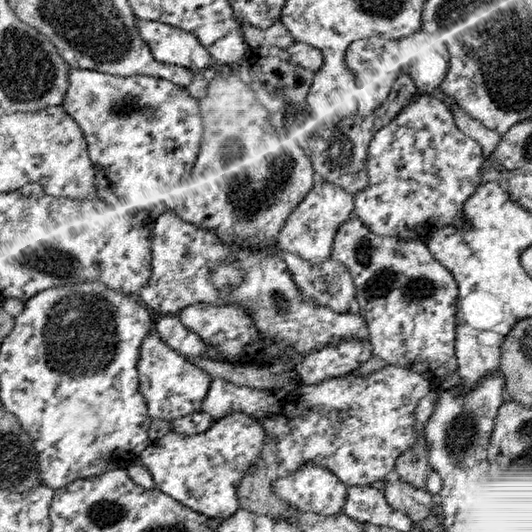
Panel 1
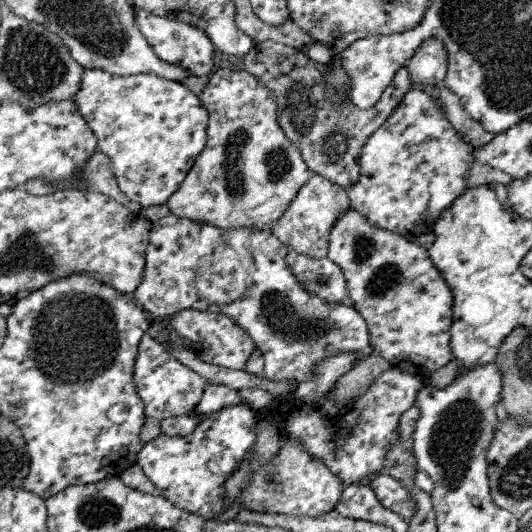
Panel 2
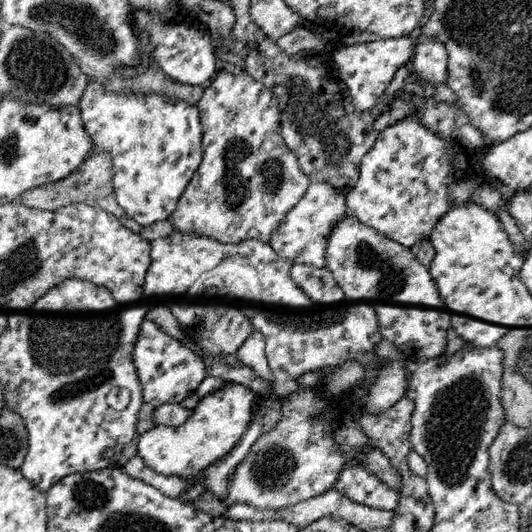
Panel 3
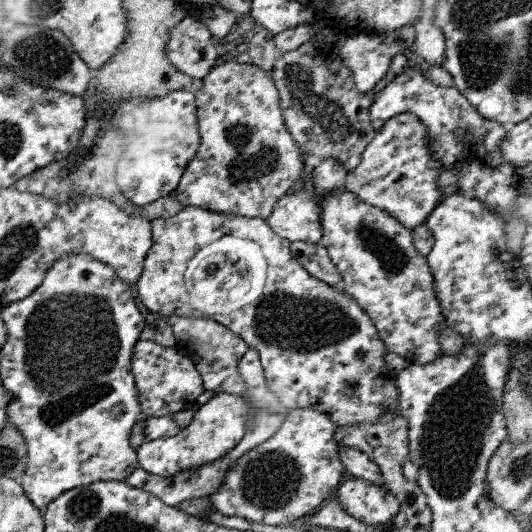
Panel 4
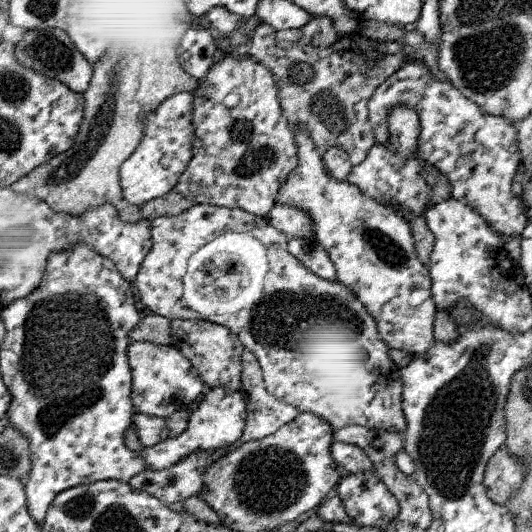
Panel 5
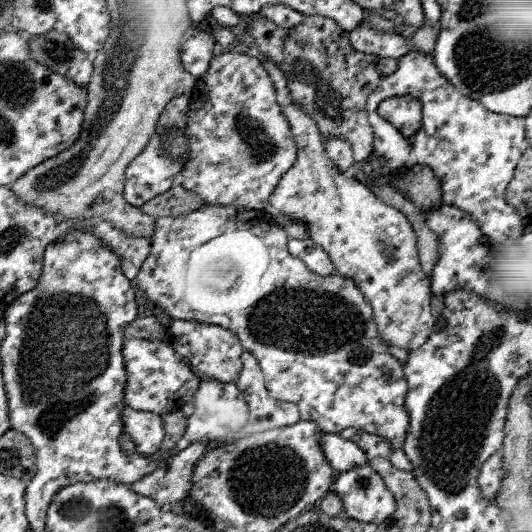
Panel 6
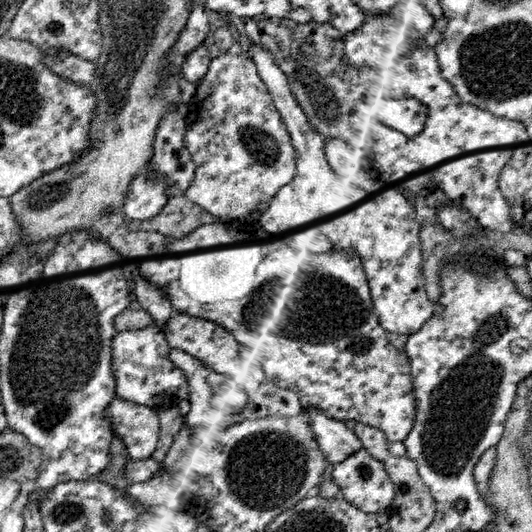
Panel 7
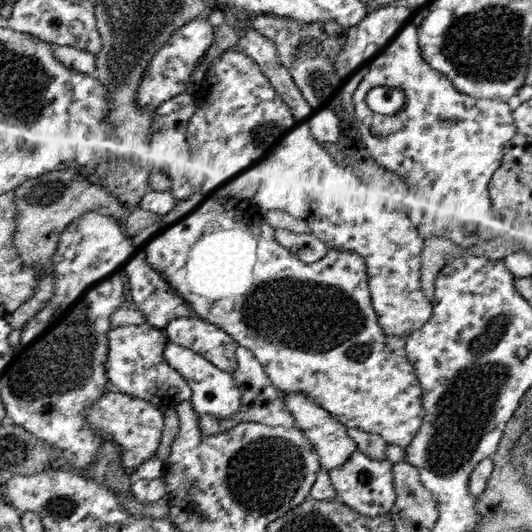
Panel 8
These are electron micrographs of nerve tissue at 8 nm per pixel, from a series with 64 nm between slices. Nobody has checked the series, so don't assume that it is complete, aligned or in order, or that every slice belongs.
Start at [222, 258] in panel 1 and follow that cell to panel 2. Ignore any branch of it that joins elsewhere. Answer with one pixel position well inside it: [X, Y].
[294, 329]

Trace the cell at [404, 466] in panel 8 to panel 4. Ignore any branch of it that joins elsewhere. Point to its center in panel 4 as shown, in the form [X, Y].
[387, 445]

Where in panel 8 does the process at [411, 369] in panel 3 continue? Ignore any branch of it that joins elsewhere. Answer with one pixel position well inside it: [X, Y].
[485, 345]

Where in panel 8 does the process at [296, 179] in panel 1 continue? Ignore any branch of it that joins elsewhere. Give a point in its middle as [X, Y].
[244, 136]

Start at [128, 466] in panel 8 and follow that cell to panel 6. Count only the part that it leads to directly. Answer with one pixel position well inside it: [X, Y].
[146, 430]

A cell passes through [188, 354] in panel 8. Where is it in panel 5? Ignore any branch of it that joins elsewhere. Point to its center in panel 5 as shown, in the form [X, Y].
[218, 421]

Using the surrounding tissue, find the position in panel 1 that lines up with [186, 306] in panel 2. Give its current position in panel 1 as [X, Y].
[191, 304]

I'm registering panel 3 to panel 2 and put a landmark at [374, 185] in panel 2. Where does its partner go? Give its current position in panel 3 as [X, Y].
[373, 199]

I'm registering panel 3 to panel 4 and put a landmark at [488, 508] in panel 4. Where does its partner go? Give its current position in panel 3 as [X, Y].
[488, 499]

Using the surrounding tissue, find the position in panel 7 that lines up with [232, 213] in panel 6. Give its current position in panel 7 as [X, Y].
[233, 230]

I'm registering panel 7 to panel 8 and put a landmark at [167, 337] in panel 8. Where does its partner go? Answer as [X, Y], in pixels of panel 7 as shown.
[166, 338]

